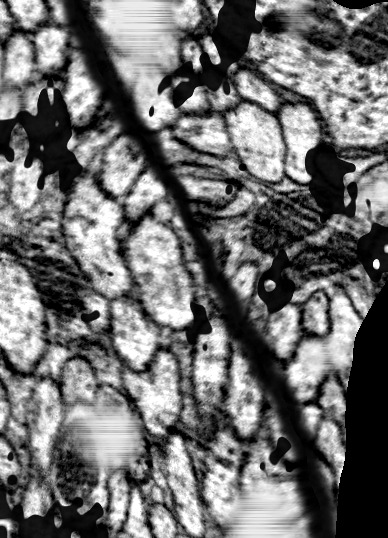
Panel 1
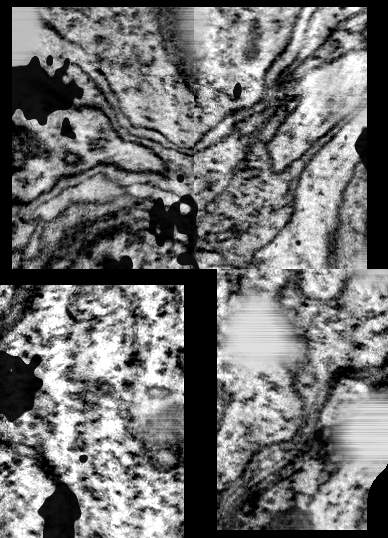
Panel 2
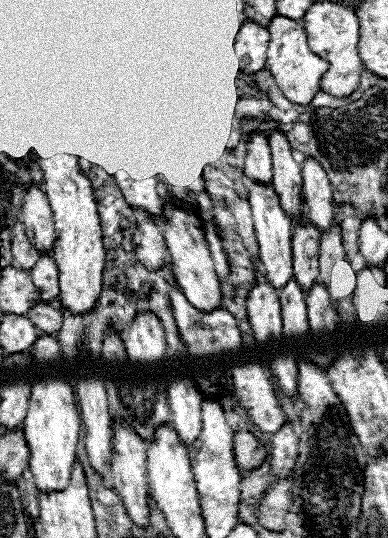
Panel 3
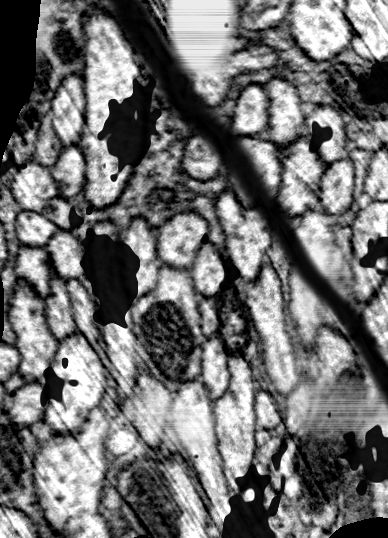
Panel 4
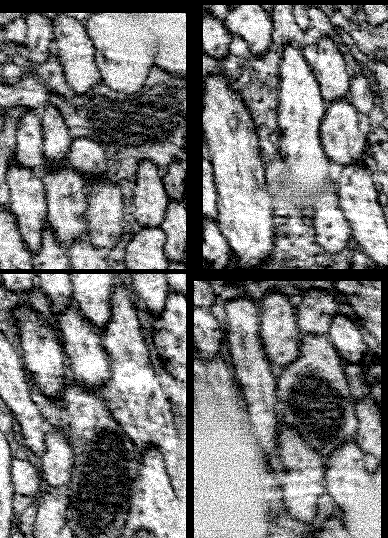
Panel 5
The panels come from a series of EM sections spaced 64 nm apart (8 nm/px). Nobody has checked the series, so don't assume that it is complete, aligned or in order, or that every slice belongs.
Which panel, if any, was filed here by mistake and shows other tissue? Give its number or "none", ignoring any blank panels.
2

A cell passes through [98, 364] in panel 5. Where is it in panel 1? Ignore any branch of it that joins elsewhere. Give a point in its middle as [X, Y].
[266, 481]

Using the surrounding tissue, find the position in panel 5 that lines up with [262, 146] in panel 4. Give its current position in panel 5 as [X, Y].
[35, 186]

